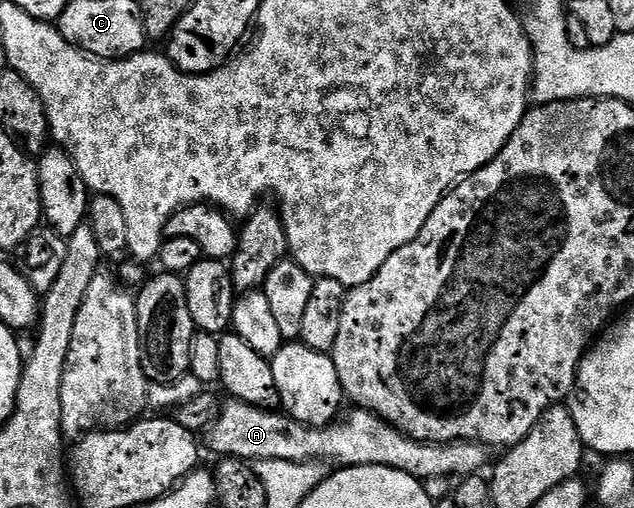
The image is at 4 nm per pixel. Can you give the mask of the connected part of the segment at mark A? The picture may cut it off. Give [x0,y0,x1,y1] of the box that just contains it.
[203,400,490,480]

